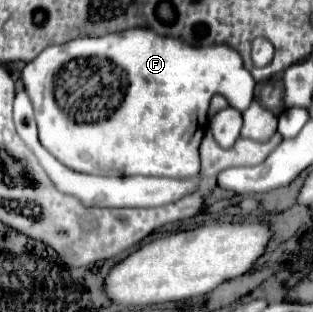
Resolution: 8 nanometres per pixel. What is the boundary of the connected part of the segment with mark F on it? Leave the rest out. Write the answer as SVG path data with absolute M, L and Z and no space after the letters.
M129 28L117 34L107 34L99 38L75 38L67 44L59 46L49 46L45 48L35 60L31 60L21 74L21 80L25 84L25 90L35 106L35 120L39 128L39 140L41 144L67 168L79 170L85 174L99 174L99 176L131 176L131 174L147 174L147 176L169 176L169 178L189 178L191 174L201 170L201 160L199 160L199 144L207 128L207 110L211 104L211 98L215 94L221 94L229 100L229 104L243 112L249 108L249 104L255 100L255 80L245 70L241 54L227 46L227 44L213 44L213 46L193 46L187 44L181 38L169 38L169 36L159 36L151 32L149 28Z

